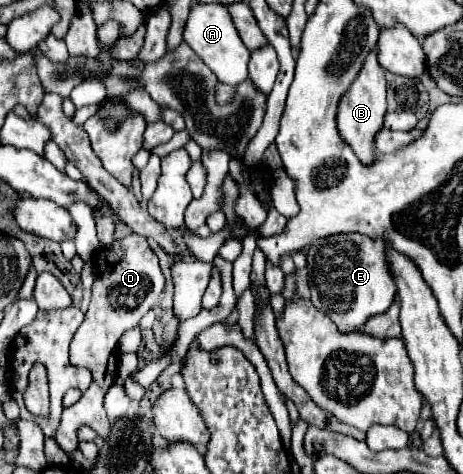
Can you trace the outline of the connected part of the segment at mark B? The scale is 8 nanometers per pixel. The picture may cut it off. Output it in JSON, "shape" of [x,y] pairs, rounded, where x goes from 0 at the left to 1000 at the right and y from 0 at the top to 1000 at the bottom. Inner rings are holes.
{"shape":[[[803,103],[786,124],[786,137],[782,137],[773,162],[752,184],[752,192],[739,200],[739,209],[730,217],[730,238],[726,238],[726,264],[730,264],[730,281],[734,281],[739,297],[747,297],[760,310],[760,319],[769,323],[769,331],[790,348],[799,340],[808,340],[808,331],[812,331],[808,281],[816,281],[816,272],[825,272],[829,238],[834,238],[834,162],[829,162],[829,146],[816,133],[812,103]]]}

